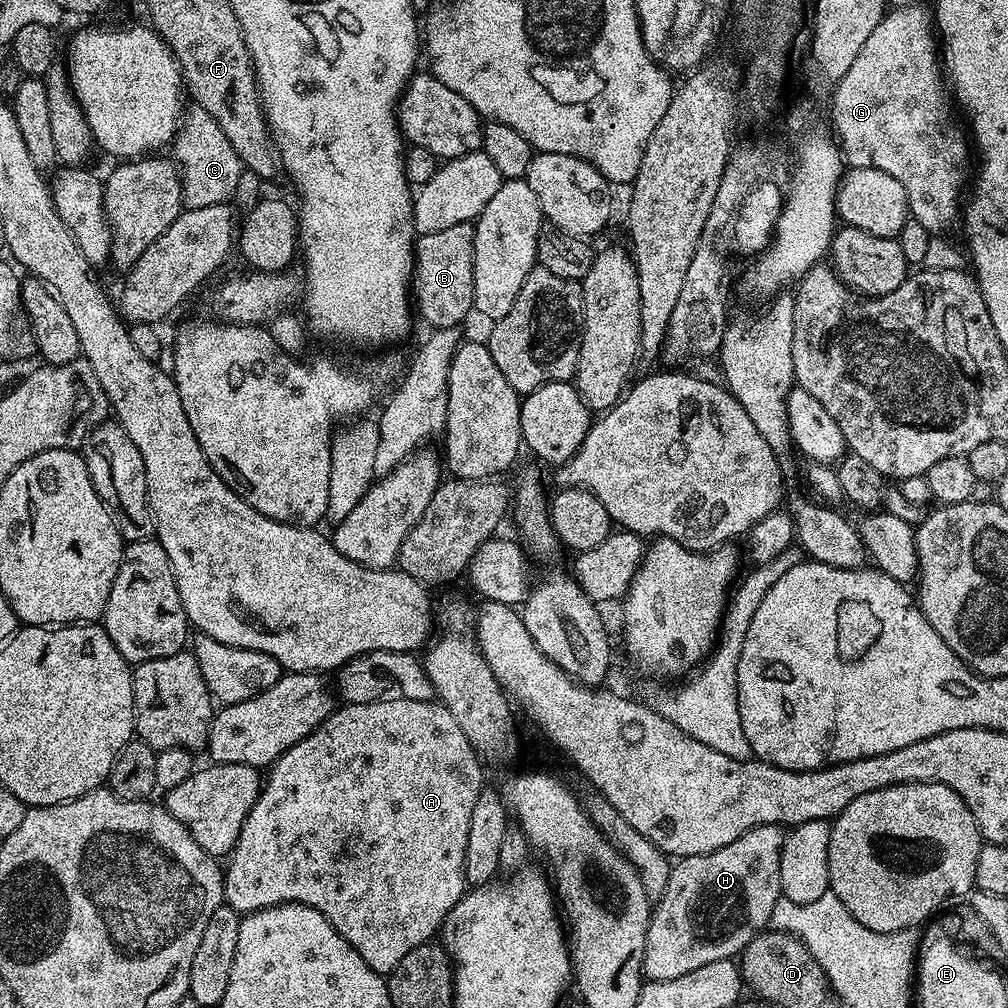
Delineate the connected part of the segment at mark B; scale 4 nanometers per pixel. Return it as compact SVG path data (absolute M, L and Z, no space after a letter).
M464 223L447 227L426 235L417 235L416 263L412 266L410 296L415 311L429 325L429 329L453 328L463 325L463 320L474 312L474 234L475 223Z

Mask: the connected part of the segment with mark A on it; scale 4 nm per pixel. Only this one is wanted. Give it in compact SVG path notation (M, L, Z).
M379 700L369 704L344 704L337 707L302 742L290 746L271 765L263 781L260 796L254 802L250 814L236 839L236 845L227 857L224 872L224 898L227 907L247 914L279 904L305 904L321 912L334 926L334 930L370 966L370 970L387 974L410 954L419 944L427 944L439 933L446 914L464 897L464 859L466 858L466 837L470 835L470 813L478 799L480 789L485 787L484 772L480 769L482 760L462 734L461 727L454 722L450 710L440 702L432 700Z

